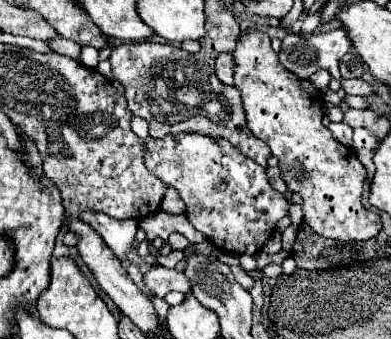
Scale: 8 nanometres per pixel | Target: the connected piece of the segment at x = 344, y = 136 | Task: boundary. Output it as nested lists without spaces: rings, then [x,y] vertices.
[[[339,122],[339,124],[329,124],[329,130],[331,130],[331,134],[333,134],[333,138],[337,140],[337,142],[341,142],[343,146],[347,146],[347,148],[353,148],[353,128],[349,126],[349,124],[345,124],[345,122]]]

